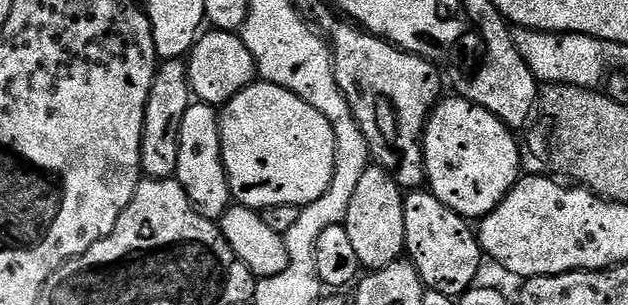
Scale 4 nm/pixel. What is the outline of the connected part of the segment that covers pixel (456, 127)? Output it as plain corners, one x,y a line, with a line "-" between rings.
456,94
456,96
449,97
448,100
447,97
440,99
439,103
431,109
431,115
427,117
427,127
423,129
423,165
427,171
426,187
442,204
449,206
449,210
467,217
468,221
475,222
484,216
488,216
507,197
509,190
513,190
513,186
521,179
519,167
522,166
523,160
519,157
519,144
515,141
515,136
516,133
508,128
506,124
500,122
496,116
489,114
489,110
472,104
470,100
464,98
462,95

